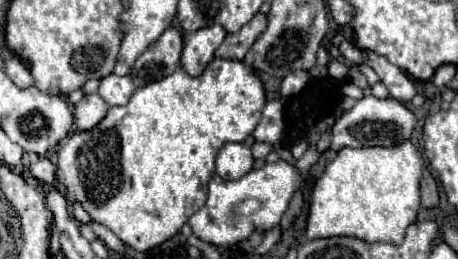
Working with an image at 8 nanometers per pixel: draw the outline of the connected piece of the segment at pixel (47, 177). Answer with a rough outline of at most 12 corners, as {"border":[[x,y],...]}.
{"border":[[38,158],[30,174],[44,184],[56,184],[56,164]]}

